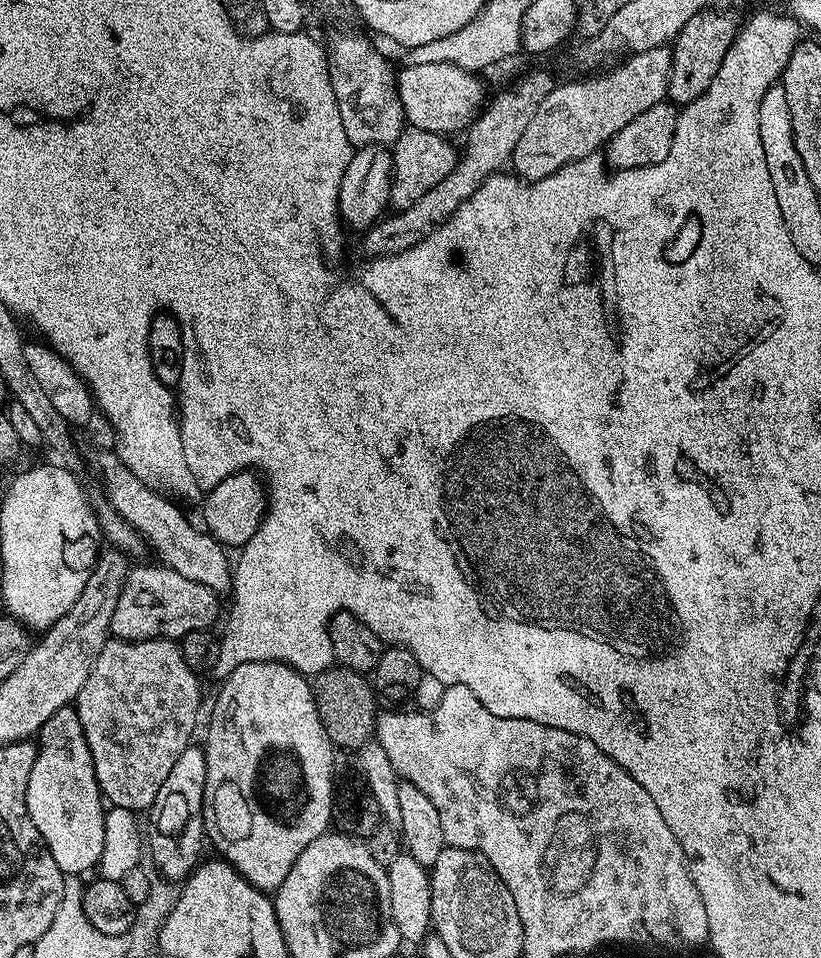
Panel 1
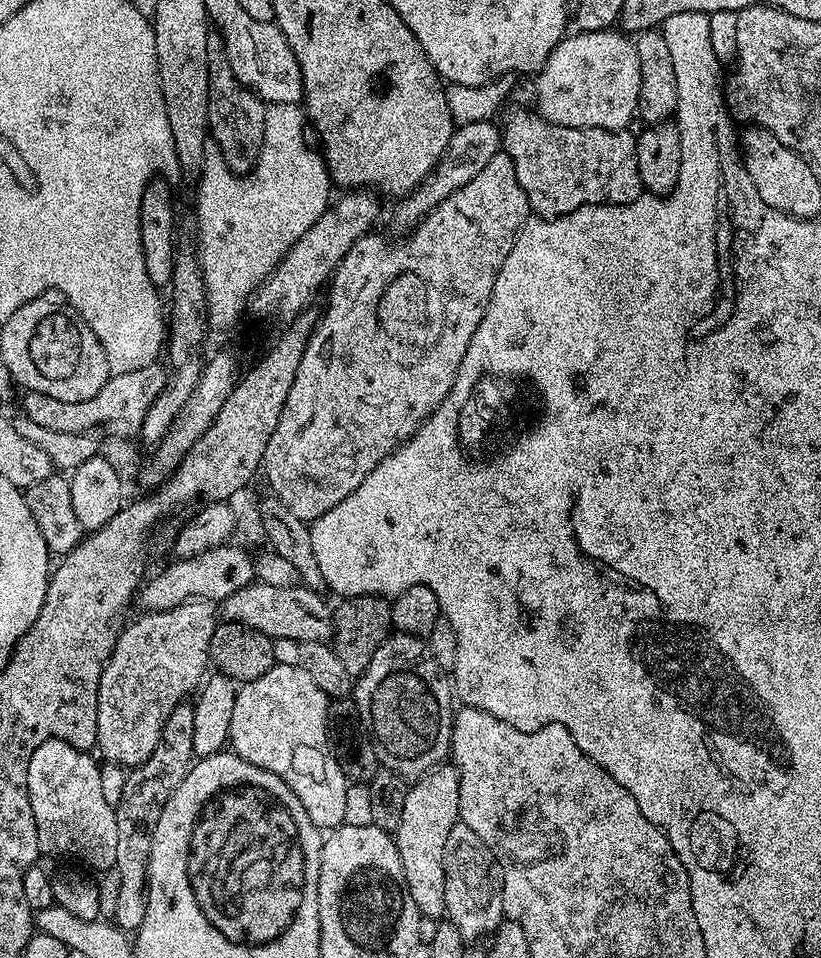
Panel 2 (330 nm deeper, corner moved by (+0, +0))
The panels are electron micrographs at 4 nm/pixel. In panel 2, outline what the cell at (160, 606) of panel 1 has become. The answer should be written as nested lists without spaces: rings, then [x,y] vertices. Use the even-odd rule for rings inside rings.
[[[253,582],[222,601],[222,616],[225,621],[250,626],[262,634],[281,640],[328,642],[332,639],[333,609],[330,604],[328,608],[327,602],[320,595],[317,589],[307,586],[279,588]]]

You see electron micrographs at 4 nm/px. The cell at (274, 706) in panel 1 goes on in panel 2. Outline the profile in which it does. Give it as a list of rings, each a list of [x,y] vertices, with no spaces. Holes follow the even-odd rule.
[[[276,663],[262,678],[239,685],[228,736],[231,751],[262,770],[278,774],[298,794],[298,802],[306,806],[306,814],[321,830],[345,823],[350,789],[328,739],[329,703],[328,695],[318,690],[306,669],[295,663]]]

